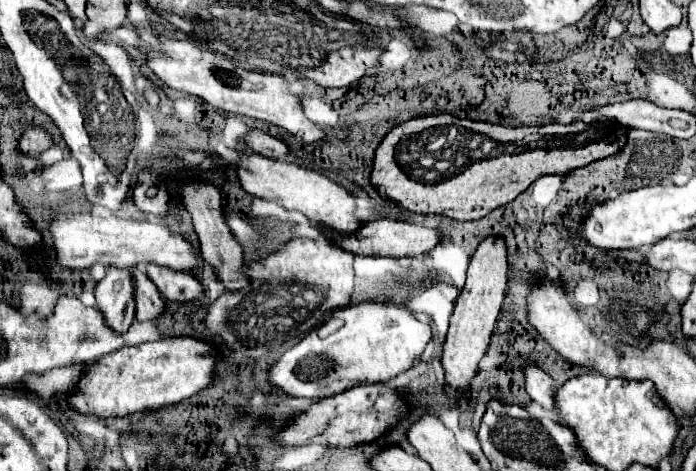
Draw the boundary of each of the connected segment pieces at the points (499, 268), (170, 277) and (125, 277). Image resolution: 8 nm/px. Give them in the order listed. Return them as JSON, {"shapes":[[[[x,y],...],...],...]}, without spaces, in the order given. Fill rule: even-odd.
{"shapes":[[[[501,236],[485,238],[471,258],[469,270],[467,270],[467,282],[457,298],[457,306],[451,316],[449,334],[443,344],[441,364],[445,370],[445,380],[453,388],[461,390],[461,398],[469,390],[469,384],[473,376],[477,374],[477,364],[483,358],[485,348],[489,346],[489,338],[491,338],[495,320],[499,316],[501,302],[507,288],[507,272],[509,272],[509,262],[507,262],[505,240]]],[[[147,264],[147,276],[157,284],[161,296],[167,300],[191,302],[203,296],[203,284],[191,272],[173,272],[171,268]]],[[[107,268],[107,274],[97,284],[97,306],[101,308],[107,324],[125,334],[135,318],[135,286],[129,270]]]]}

